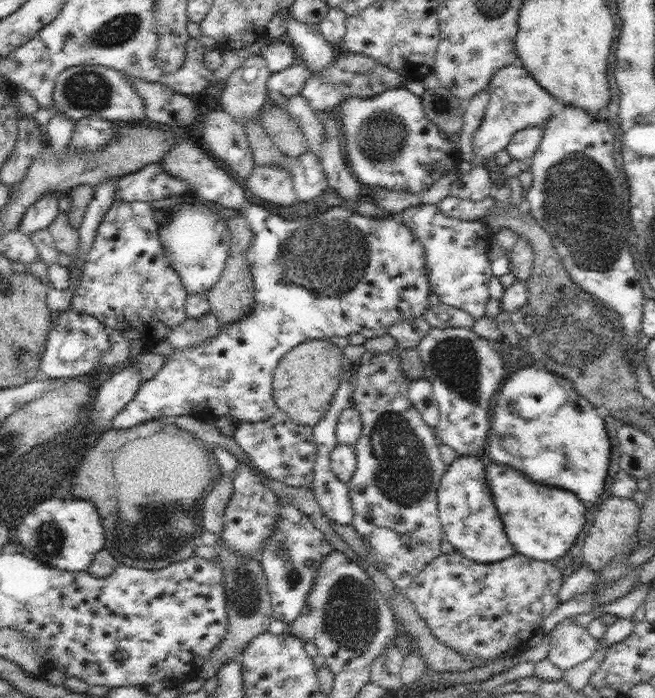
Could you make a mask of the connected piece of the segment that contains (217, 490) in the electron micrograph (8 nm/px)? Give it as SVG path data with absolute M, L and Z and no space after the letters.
M220 473L220 481L202 499L202 516L200 523L203 530L220 533L224 526L224 512L232 493L234 492L233 480L230 475Z

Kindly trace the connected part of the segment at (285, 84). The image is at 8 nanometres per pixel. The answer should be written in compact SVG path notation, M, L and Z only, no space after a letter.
M297 57L292 66L271 73L267 80L267 98L272 98L272 104L284 108L284 103L290 97L301 92L301 88L309 76L308 65L304 63L304 59Z

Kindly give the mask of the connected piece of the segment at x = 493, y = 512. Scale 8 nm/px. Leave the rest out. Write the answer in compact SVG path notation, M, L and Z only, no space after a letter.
M476 455L457 456L448 466L437 490L437 510L444 538L466 558L476 562L500 562L514 554L512 544L506 538L502 520L492 502L492 494L486 480L486 468Z

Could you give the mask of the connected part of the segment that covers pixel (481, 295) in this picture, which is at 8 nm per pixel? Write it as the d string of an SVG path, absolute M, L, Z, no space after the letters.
M438 204L408 206L402 212L404 223L410 227L414 237L424 245L426 275L430 288L444 304L460 308L474 319L485 316L489 295L489 282L493 277L488 258L490 234L481 220L462 220L450 217L440 210Z

